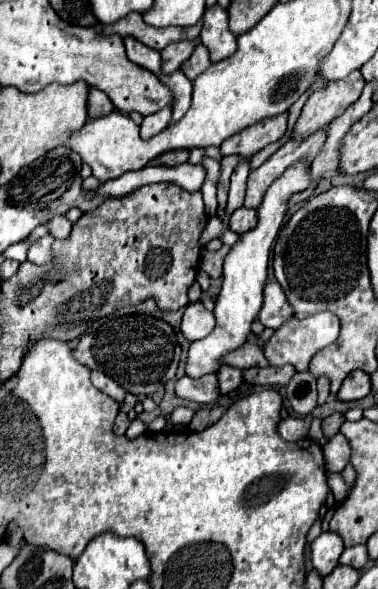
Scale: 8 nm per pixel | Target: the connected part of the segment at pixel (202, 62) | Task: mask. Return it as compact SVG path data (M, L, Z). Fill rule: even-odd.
M197 43L195 49L193 49L193 55L181 65L181 71L193 81L197 75L201 75L207 67L211 65L211 59L209 59L209 51L205 49L205 45Z

